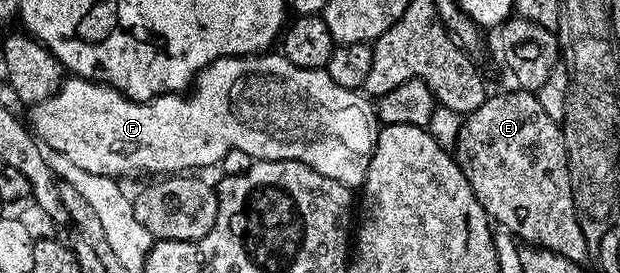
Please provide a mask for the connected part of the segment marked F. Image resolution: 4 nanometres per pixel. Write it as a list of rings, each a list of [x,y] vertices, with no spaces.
[[[264,52],[258,56],[244,56],[242,58],[219,58],[211,62],[205,69],[200,70],[193,82],[193,89],[184,96],[182,93],[159,94],[156,98],[151,98],[148,102],[133,102],[121,90],[116,90],[114,86],[108,86],[102,82],[92,82],[89,78],[71,76],[60,85],[51,97],[44,102],[34,103],[30,107],[31,122],[30,129],[34,137],[48,151],[56,150],[60,154],[60,159],[77,164],[77,168],[85,168],[85,172],[97,174],[101,178],[108,180],[122,179],[122,174],[155,174],[151,176],[175,176],[180,172],[191,172],[194,166],[211,166],[214,162],[219,162],[230,150],[240,150],[243,154],[248,154],[248,159],[256,162],[276,162],[277,160],[289,160],[290,162],[300,162],[317,172],[321,176],[329,176],[329,180],[337,180],[341,184],[352,188],[362,187],[367,178],[367,169],[371,163],[371,157],[375,151],[375,145],[379,139],[381,123],[374,105],[366,102],[368,99],[362,93],[354,90],[347,90],[339,87],[327,74],[326,69],[306,70],[297,68],[288,58],[283,57],[279,52]]]

